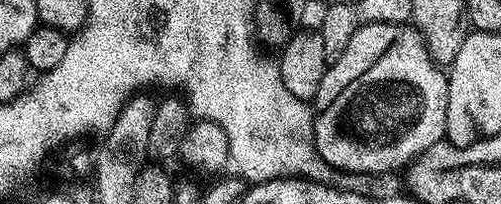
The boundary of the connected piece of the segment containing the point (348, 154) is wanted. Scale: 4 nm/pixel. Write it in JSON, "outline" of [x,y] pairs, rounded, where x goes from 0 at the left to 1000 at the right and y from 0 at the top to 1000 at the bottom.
{"outline":[[[818,113],[808,118],[731,118],[697,186],[697,225],[673,279],[659,299],[651,363],[641,382],[641,422],[625,495],[629,559],[629,711],[645,789],[661,824],[677,824],[685,843],[788,843],[810,828],[820,789],[830,784],[856,716],[864,716],[892,662],[888,578],[892,574],[892,373],[886,338],[860,294],[850,206],[842,167]]]}

